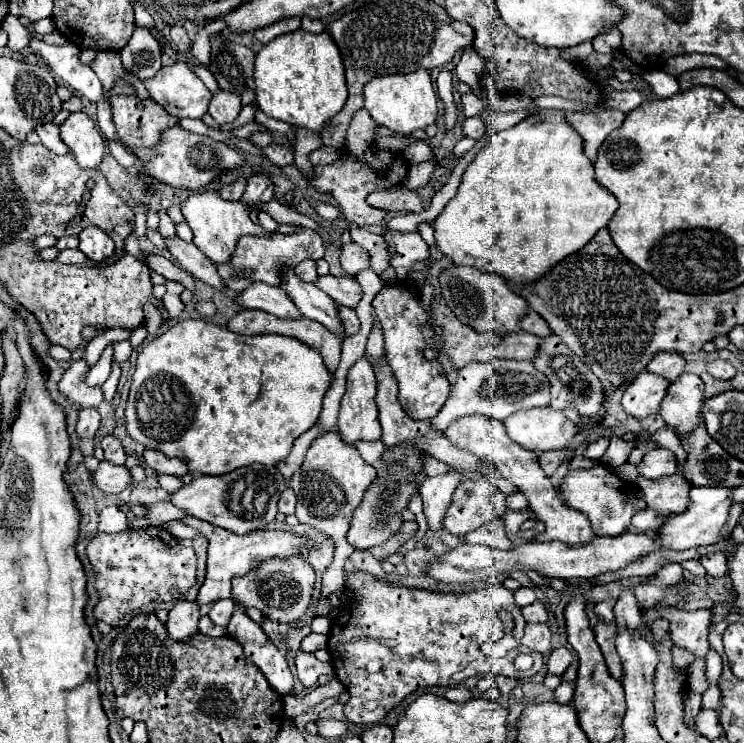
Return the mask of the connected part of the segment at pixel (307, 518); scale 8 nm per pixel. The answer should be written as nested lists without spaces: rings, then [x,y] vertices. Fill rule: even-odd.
[[[328,432],[320,438],[316,438],[304,458],[304,464],[290,480],[292,490],[296,492],[296,518],[302,524],[308,524],[326,536],[334,540],[334,560],[326,568],[322,576],[322,590],[316,604],[316,616],[330,616],[334,606],[330,604],[328,596],[336,590],[344,588],[344,562],[354,552],[352,546],[344,542],[344,534],[348,532],[348,522],[352,518],[354,508],[360,504],[360,498],[364,496],[364,490],[376,480],[376,470],[362,460],[358,450],[352,444],[342,442],[342,438],[336,432]]]

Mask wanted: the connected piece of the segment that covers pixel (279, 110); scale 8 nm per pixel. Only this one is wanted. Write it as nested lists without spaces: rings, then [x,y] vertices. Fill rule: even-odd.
[[[300,28],[264,44],[256,54],[254,82],[256,104],[262,112],[290,126],[314,132],[320,132],[324,124],[342,110],[348,98],[342,56],[326,32],[312,34]]]

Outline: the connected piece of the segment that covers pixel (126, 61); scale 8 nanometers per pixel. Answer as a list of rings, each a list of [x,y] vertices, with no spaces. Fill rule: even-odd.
[[[136,26],[124,50],[120,50],[120,58],[124,68],[138,76],[140,80],[156,76],[160,70],[160,44],[150,34],[150,30]]]

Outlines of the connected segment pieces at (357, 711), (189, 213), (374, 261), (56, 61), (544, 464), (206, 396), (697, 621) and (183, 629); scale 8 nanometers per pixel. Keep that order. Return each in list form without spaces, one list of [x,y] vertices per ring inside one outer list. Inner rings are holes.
[[[364,570],[346,572],[346,586],[352,592],[352,604],[344,606],[340,616],[332,620],[332,630],[328,638],[328,652],[332,658],[334,672],[338,680],[348,688],[350,700],[344,706],[346,718],[354,724],[380,724],[382,718],[400,704],[408,694],[416,692],[418,688],[426,686],[456,686],[466,678],[472,676],[486,676],[486,674],[502,674],[508,678],[530,678],[534,676],[542,664],[544,656],[540,652],[532,652],[534,666],[526,672],[518,672],[514,668],[514,656],[520,654],[520,648],[510,650],[502,658],[492,658],[484,648],[486,644],[498,642],[504,636],[502,620],[498,616],[500,608],[506,608],[514,616],[514,638],[522,638],[526,620],[520,608],[514,604],[512,592],[506,590],[500,582],[486,584],[472,592],[430,592],[422,588],[408,588],[396,582],[378,580],[374,574]]]
[[[198,190],[192,192],[182,202],[182,214],[188,222],[188,226],[194,232],[194,244],[212,260],[220,262],[230,258],[230,252],[236,248],[236,242],[240,236],[270,236],[270,230],[264,230],[260,224],[254,224],[248,216],[248,208],[238,200],[224,200],[218,190]]]
[[[350,228],[350,236],[356,244],[364,246],[370,252],[370,268],[376,274],[382,274],[390,266],[390,252],[384,242],[384,236],[372,234],[372,232],[362,232],[362,228]]]
[[[30,33],[30,36],[29,46],[46,60],[50,70],[56,76],[60,76],[70,90],[74,90],[80,96],[86,96],[90,102],[98,102],[102,98],[102,84],[92,72],[92,68],[80,62],[80,48],[76,44],[68,42],[64,46],[48,46],[35,34]]]
[[[551,450],[548,452],[543,452],[538,457],[538,463],[545,474],[550,477],[554,474],[557,467],[561,463],[563,463],[565,460],[570,460],[570,457],[573,457],[574,454],[574,451]]]
[[[198,318],[198,320],[182,320],[176,326],[172,326],[170,330],[166,330],[162,336],[154,338],[150,344],[146,344],[142,348],[142,352],[138,354],[134,382],[130,386],[130,396],[128,396],[128,406],[126,406],[126,430],[142,446],[158,448],[164,454],[168,454],[168,458],[180,458],[188,466],[190,474],[220,476],[220,474],[232,472],[236,468],[250,466],[254,462],[258,462],[262,466],[276,466],[278,462],[282,462],[290,454],[292,442],[300,434],[304,434],[306,430],[310,430],[316,424],[318,414],[322,410],[322,398],[324,398],[326,390],[330,388],[332,380],[334,380],[334,376],[326,370],[320,354],[316,350],[310,350],[310,346],[300,344],[298,340],[294,340],[290,336],[280,336],[280,334],[240,336],[240,334],[230,332],[224,326],[216,326],[216,324],[206,322],[202,318]]]
[[[660,604],[652,610],[642,611],[642,618],[646,623],[655,619],[668,620],[670,622],[670,634],[672,642],[676,646],[688,648],[694,656],[706,656],[710,644],[710,624],[712,624],[712,610],[700,608],[700,610],[682,610],[674,604]]]
[[[178,600],[168,614],[168,622],[166,622],[168,634],[174,640],[186,642],[188,638],[192,638],[192,634],[196,634],[198,618],[200,618],[200,606],[196,602]]]

